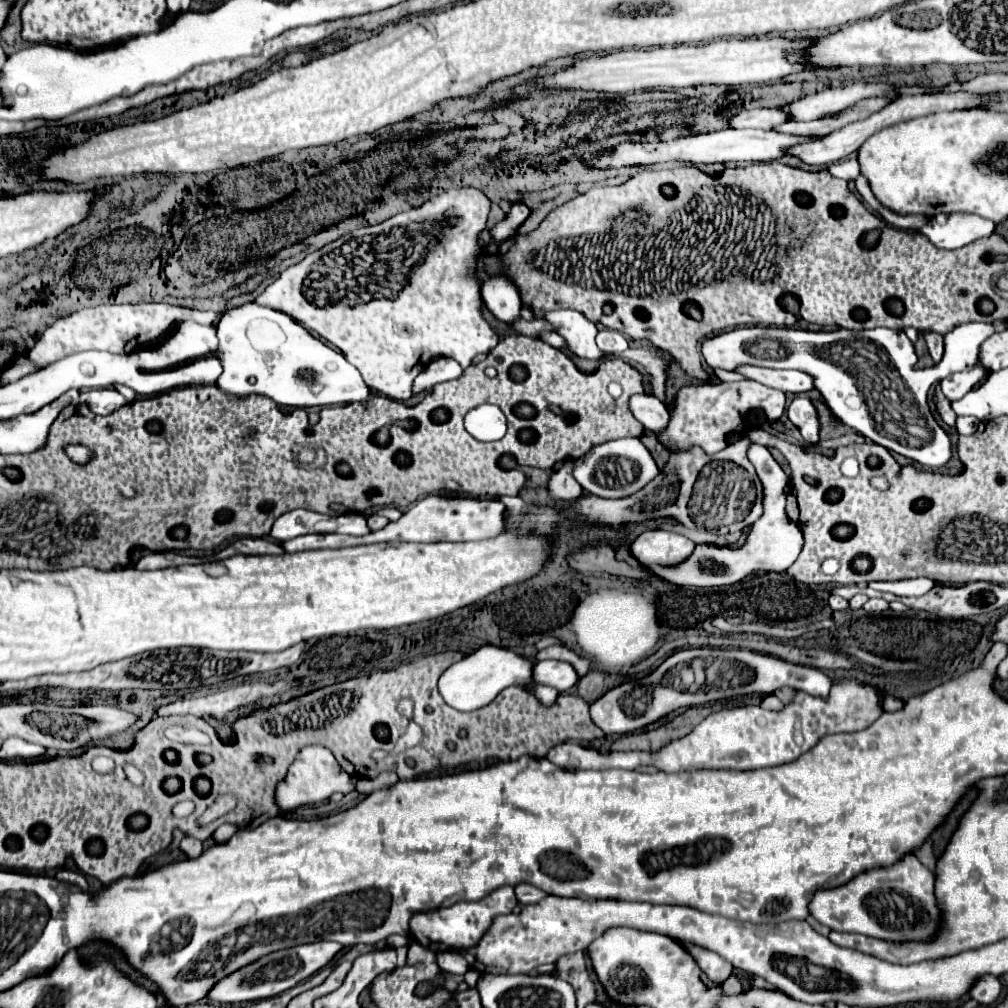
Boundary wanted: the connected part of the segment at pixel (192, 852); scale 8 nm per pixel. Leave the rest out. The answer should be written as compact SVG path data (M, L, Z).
M182 838L180 850L182 850L188 858L198 858L198 856L200 856L200 850L204 850L204 846L202 846L202 842L196 840L196 838Z

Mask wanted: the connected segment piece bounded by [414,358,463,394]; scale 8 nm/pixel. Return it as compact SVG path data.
M436 358L434 362L430 362L414 380L414 394L422 392L422 390L430 390L432 386L458 378L462 374L463 369L460 364L452 358Z

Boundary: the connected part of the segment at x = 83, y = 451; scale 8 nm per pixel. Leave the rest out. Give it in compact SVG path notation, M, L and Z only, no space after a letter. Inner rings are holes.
M68 446L66 456L76 464L88 464L88 460L92 460L92 450L88 446Z

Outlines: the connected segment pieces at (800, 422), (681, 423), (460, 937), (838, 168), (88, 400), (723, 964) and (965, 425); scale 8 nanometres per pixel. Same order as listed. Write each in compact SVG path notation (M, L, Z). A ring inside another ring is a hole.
M804 396L794 398L790 402L786 414L788 414L788 420L798 426L802 438L808 444L818 442L818 416L816 416L816 408L812 406L812 402L808 398L804 398Z
M754 380L742 382L720 382L720 384L700 384L700 386L686 386L678 392L676 406L670 414L670 424L666 426L664 434L658 440L666 448L686 450L690 446L700 446L706 454L716 454L726 442L726 434L744 432L746 428L758 426L756 418L746 418L748 414L762 414L766 422L776 422L786 410L786 396L780 390L768 388Z
M500 886L488 898L482 898L480 902L456 902L456 906L440 908L440 910L430 910L424 914L414 914L410 918L410 936L418 940L424 948L430 948L432 952L442 952L442 950L452 950L460 946L474 946L484 932L490 928L492 918L500 914L510 914L514 906L518 904L514 896L512 886Z
M836 162L836 164L830 164L828 170L830 170L832 176L844 178L844 180L854 180L854 178L856 178L856 170L854 170L854 166L848 164L848 162Z
M102 388L102 390L88 390L80 394L80 404L86 404L94 414L106 416L118 410L126 404L124 396L114 388Z
M684 944L684 948L696 958L698 966L704 970L704 974L706 974L712 982L722 984L722 982L734 972L734 966L732 966L730 962L726 962L724 958L720 958L718 954L710 952L710 950L698 948L698 946L694 946L694 944Z
M957 416L956 430L958 434L974 434L977 429L978 420L965 416Z

